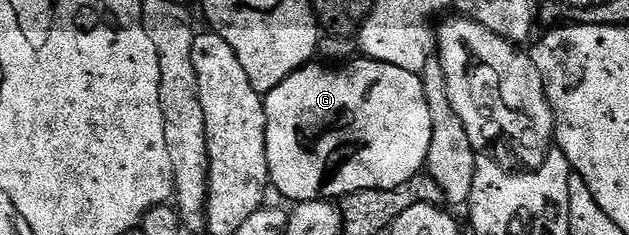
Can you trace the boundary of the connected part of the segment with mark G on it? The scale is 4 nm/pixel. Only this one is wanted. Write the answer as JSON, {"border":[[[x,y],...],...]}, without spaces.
{"border":[[[370,59],[355,60],[348,60],[338,67],[308,63],[293,75],[284,79],[272,93],[266,94],[267,172],[270,184],[277,187],[280,198],[287,200],[288,197],[291,203],[342,199],[348,193],[356,193],[362,189],[396,189],[401,187],[401,183],[405,183],[405,179],[413,179],[413,175],[424,172],[427,156],[429,155],[429,143],[433,143],[433,119],[429,119],[429,103],[425,99],[422,76],[413,71],[401,71],[401,67],[393,67],[389,63],[381,63]]]}

